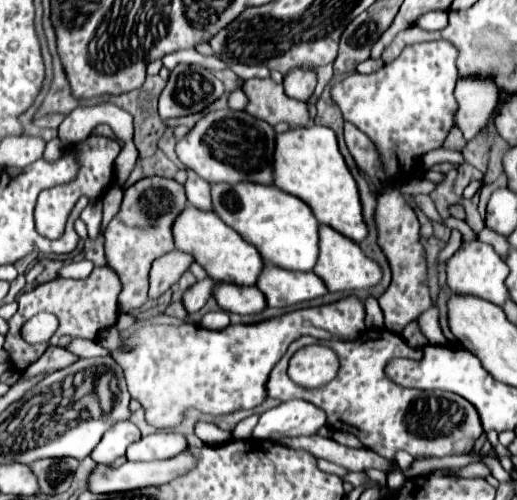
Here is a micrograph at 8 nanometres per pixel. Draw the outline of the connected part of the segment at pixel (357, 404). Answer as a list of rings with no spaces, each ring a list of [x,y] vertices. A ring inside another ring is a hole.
[[[367,329],[355,341],[339,341],[339,339],[317,341],[315,337],[299,337],[297,341],[291,343],[287,353],[279,361],[279,365],[275,365],[275,369],[271,371],[269,397],[279,401],[303,399],[313,403],[315,407],[321,407],[327,415],[327,425],[331,429],[339,429],[339,431],[343,429],[343,431],[355,433],[367,449],[391,461],[395,459],[397,451],[407,451],[415,459],[469,453],[475,441],[481,437],[483,427],[481,427],[477,409],[467,399],[447,391],[407,389],[397,385],[385,373],[385,367],[393,359],[419,359],[419,357],[423,357],[421,349],[409,347],[401,339],[401,335],[389,333],[387,329]],[[318,343],[331,345],[331,349],[339,353],[339,359],[341,359],[339,381],[323,389],[303,389],[287,377],[287,363],[297,349]]]

